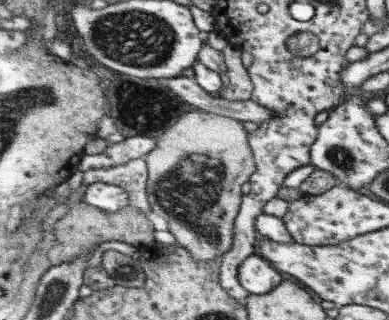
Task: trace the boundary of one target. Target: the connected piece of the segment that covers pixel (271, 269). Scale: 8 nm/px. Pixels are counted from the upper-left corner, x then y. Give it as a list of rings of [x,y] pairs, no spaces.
[[[258,253],[250,255],[239,266],[238,278],[251,294],[263,295],[275,289],[283,281],[283,274]]]

